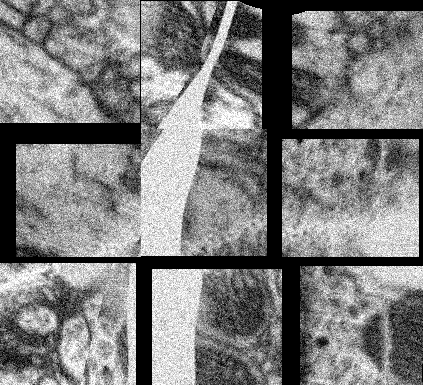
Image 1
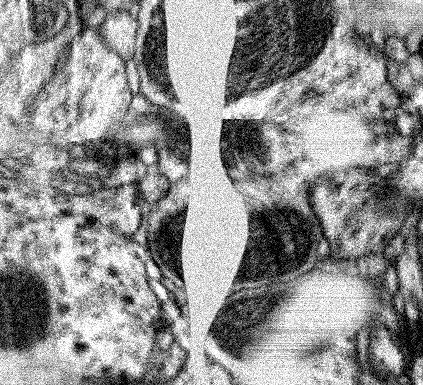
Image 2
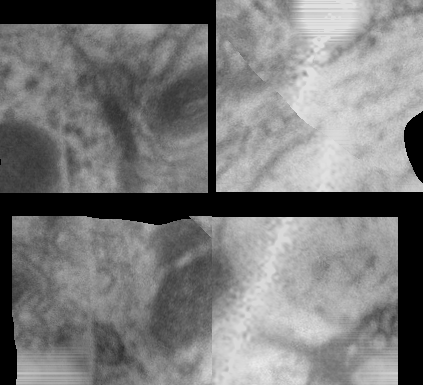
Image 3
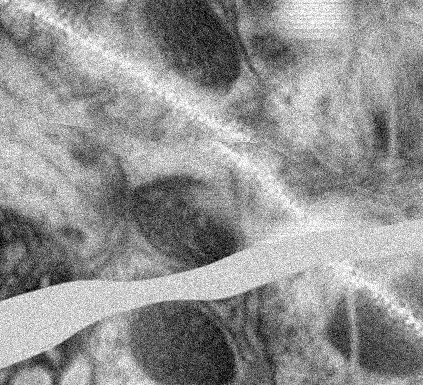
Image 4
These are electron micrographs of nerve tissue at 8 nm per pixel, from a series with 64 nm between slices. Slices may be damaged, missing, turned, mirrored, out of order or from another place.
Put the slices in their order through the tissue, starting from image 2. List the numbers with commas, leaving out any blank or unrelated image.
2, 4, 1, 3

